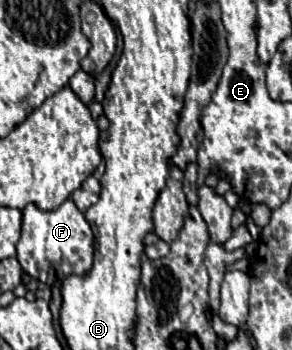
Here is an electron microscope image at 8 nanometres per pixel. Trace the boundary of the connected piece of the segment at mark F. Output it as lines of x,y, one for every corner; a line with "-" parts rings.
66,199
58,209
44,211
36,205
26,205
22,217
22,237
18,241
18,261
22,269
44,283
62,281
64,277
76,273
84,275
92,267
94,255
94,235
90,223
84,219
74,201

